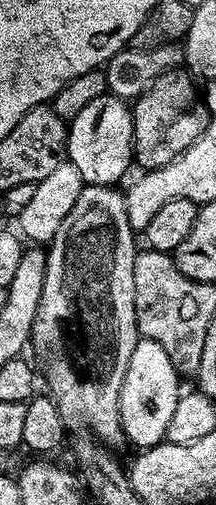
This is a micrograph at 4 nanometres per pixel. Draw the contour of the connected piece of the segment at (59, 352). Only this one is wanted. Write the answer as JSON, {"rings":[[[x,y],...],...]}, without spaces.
{"rings":[[[108,184],[85,185],[80,190],[80,198],[76,198],[76,206],[68,210],[68,218],[60,222],[60,230],[56,230],[46,252],[44,290],[30,335],[32,352],[34,348],[46,371],[44,384],[50,387],[48,395],[56,402],[64,422],[71,429],[87,428],[106,444],[123,439],[120,390],[124,386],[124,374],[128,374],[128,362],[132,362],[132,350],[136,350],[140,339],[132,282],[136,230],[128,222],[126,197],[118,190]]]}

